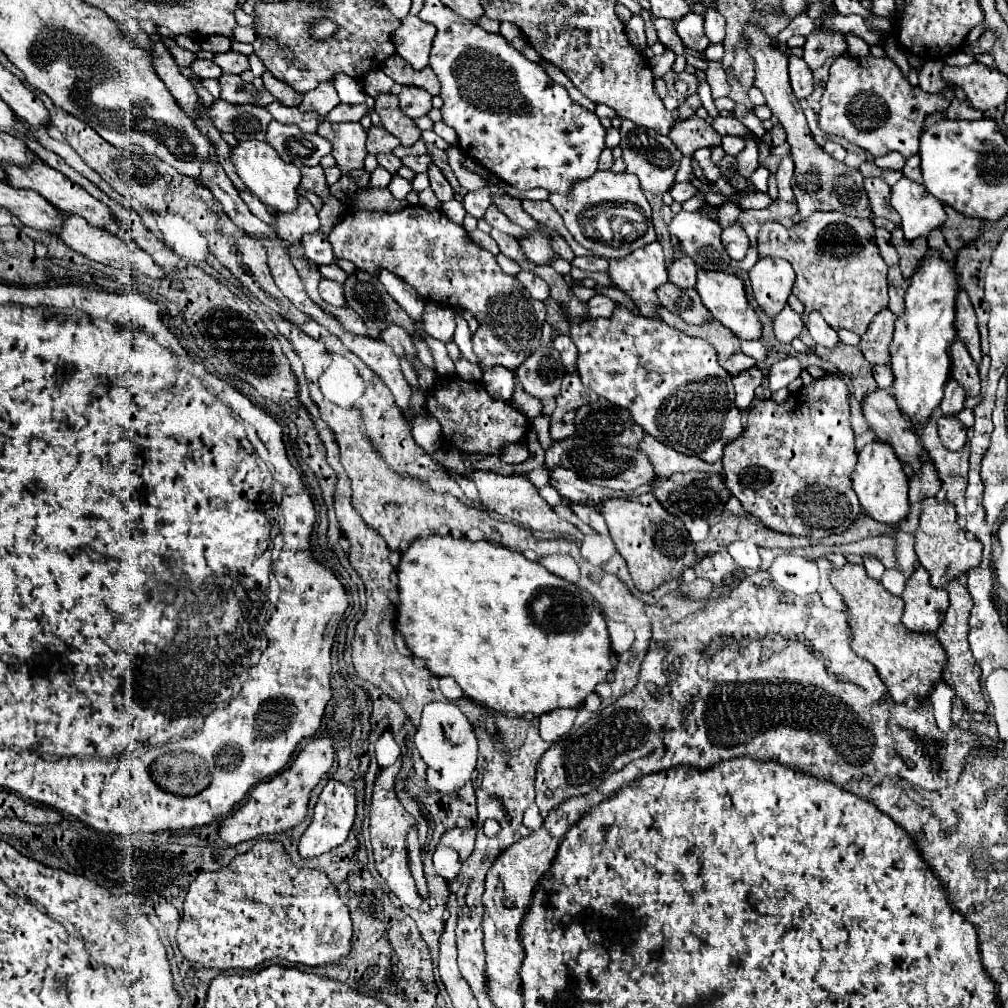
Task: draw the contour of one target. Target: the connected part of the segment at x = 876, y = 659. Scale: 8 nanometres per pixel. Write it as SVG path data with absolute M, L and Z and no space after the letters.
M846 562L842 568L830 572L830 582L838 590L838 594L844 600L844 606L846 606L846 614L848 614L850 628L852 628L852 652L856 656L868 660L878 670L878 676L886 684L894 702L906 702L908 694L916 694L918 702L922 698L926 698L928 690L940 680L944 664L946 664L946 654L944 654L944 648L938 642L938 638L928 632L912 632L912 630L904 628L904 624L900 620L902 612L904 612L904 600L890 594L888 590L884 590L884 586L878 580L872 580L866 574L864 566Z

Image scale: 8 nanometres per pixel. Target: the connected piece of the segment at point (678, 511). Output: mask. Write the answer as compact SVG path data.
M686 472L686 474L672 474L668 480L656 480L652 482L652 492L654 496L662 502L662 506L682 518L682 520L688 520L688 518L716 518L724 512L724 506L726 502L730 500L730 492L728 488L724 486L724 480L720 474L716 472Z

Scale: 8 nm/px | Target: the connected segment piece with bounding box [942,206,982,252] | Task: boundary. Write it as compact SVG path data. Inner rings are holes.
M944 206L944 210L948 214L948 220L942 228L942 234L946 238L946 244L952 250L958 252L964 244L974 242L980 236L980 228L982 228L980 220L966 220L966 218L958 216L958 212L954 212L950 206Z

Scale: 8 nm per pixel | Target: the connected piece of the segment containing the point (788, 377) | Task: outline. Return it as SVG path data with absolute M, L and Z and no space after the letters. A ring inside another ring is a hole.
M796 356L780 360L772 366L768 382L770 382L770 390L778 390L778 388L786 388L792 380L796 380L802 372L802 364Z

